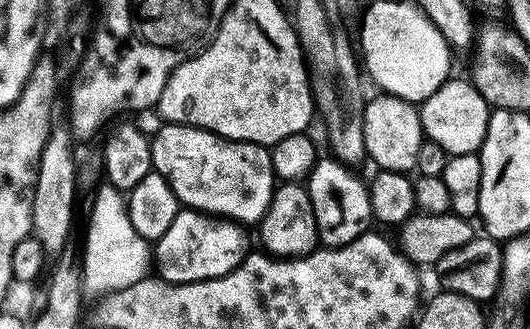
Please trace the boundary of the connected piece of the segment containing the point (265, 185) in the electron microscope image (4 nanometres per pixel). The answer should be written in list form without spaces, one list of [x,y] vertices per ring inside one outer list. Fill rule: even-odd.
[[[164,123],[156,134],[151,134],[152,167],[161,173],[170,183],[174,195],[180,200],[181,206],[198,209],[202,213],[215,215],[237,223],[259,222],[272,198],[274,188],[274,174],[272,171],[271,152],[263,145],[246,143],[245,141],[231,141],[199,129],[193,125],[173,125]]]

